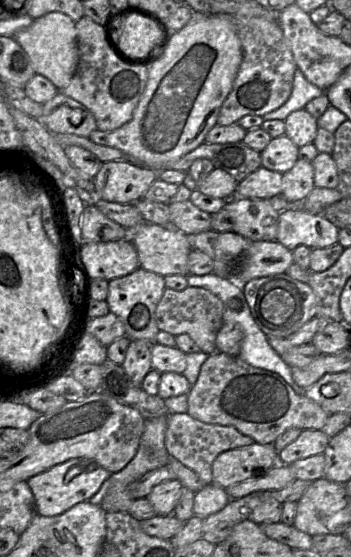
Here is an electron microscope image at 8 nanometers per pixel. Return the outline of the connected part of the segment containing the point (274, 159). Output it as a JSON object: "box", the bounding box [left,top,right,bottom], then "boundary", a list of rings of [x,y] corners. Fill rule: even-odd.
{"box":[261,134,299,173],"boundary":[[[285,134],[272,138],[261,154],[261,166],[266,169],[285,173],[290,170],[298,158],[299,147]]]}

